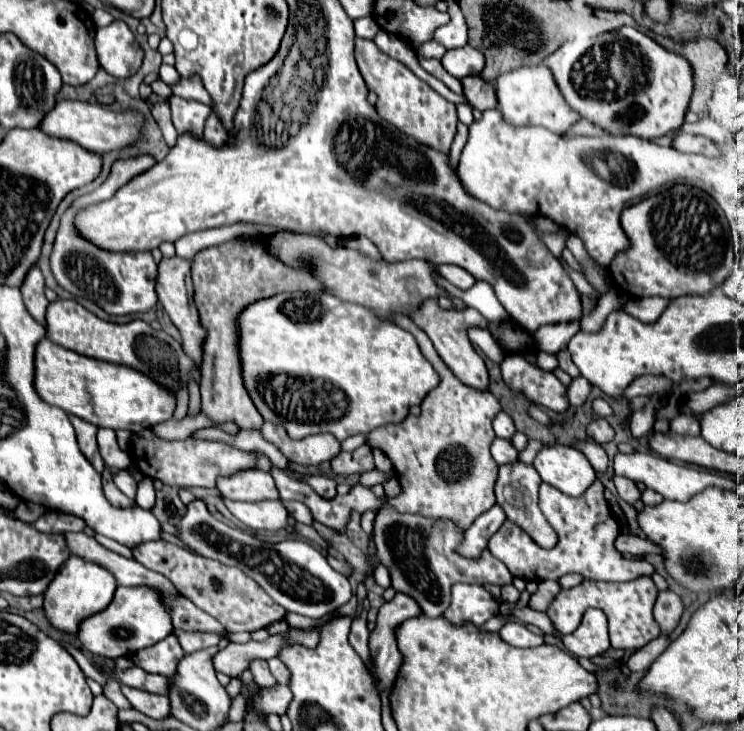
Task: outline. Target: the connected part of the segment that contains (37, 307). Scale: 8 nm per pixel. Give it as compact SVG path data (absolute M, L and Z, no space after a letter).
M35 265L35 267L31 267L31 271L27 273L27 279L23 279L21 293L23 293L25 307L29 309L29 313L31 313L39 323L45 323L45 309L47 309L47 305L49 305L49 301L47 301L45 295L43 295L43 289L45 289L45 281L43 281L41 269Z

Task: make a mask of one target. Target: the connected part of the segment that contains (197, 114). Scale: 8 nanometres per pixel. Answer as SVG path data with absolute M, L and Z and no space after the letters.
M175 95L169 97L169 103L171 103L171 119L177 133L193 131L195 135L203 135L203 125L205 125L205 119L209 117L207 105L199 101L187 101Z

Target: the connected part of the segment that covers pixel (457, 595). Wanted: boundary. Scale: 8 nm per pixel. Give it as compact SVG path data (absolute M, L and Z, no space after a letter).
M455 583L453 601L443 617L455 625L459 625L459 621L473 621L475 625L483 625L497 613L499 603L485 587L473 583Z

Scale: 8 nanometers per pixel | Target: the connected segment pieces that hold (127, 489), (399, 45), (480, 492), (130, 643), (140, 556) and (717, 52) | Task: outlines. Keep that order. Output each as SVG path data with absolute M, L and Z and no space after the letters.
M129 465L127 469L123 469L123 471L117 471L115 475L113 475L113 481L115 481L115 485L117 485L117 489L121 489L129 499L135 499L135 493L137 493L137 481L135 481L135 465Z
M379 31L377 35L375 35L375 45L383 51L383 53L387 53L389 57L393 57L393 59L397 59L397 61L401 61L401 63L405 63L417 77L425 81L431 88L437 91L441 96L443 96L448 101L459 104L459 103L467 103L464 95L457 95L453 93L450 89L447 88L445 84L439 81L437 78L433 77L426 71L424 71L423 67L419 65L419 59L417 59L417 53L411 49L411 45L407 45L405 43L405 39L401 39L399 35L391 35L391 33L387 33L387 31Z
M397 315L393 319L401 329L409 331L427 361L437 369L441 381L423 399L421 417L409 414L397 425L377 427L367 435L369 445L381 449L393 463L397 479L401 483L401 495L389 499L389 503L401 513L423 513L425 517L447 517L467 529L481 513L495 505L495 479L497 463L489 453L489 445L495 439L491 421L501 411L499 401L491 393L471 389L449 373L449 367L437 355L431 339L407 317Z
M117 587L109 607L81 623L79 641L87 651L101 657L129 657L131 653L165 639L171 631L171 615L167 611L167 605L163 603L163 599L159 599L159 595L155 595L155 591L147 591L147 587Z
M147 541L133 547L133 555L139 563L143 563L147 569L153 569L161 575L165 575L179 593L183 593L187 599L191 599L199 609L213 615L229 633L237 631L255 631L263 629L273 621L279 621L287 615L283 607L279 607L265 591L251 579L249 575L243 575L239 567L227 567L215 559L203 559L201 555L193 555L177 545L171 545L167 541Z
M657 37L657 43L661 47L667 47L669 51L675 51L677 55L683 55L693 69L695 75L695 91L691 95L689 111L703 113L705 101L711 95L711 81L725 69L727 65L727 53L715 39L699 39L691 43L675 43L667 37Z

